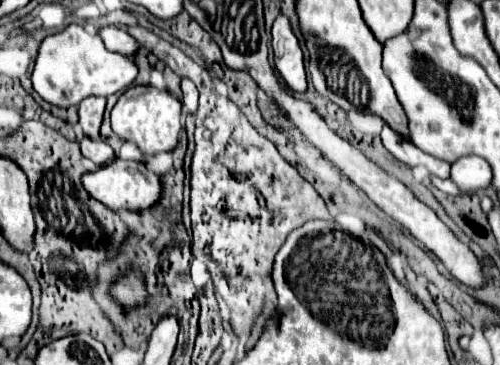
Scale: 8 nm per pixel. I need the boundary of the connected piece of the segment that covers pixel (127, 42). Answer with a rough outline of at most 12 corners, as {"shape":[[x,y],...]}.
{"shape":[[101,27],[97,35],[111,51],[131,55],[139,43],[123,29]]}

